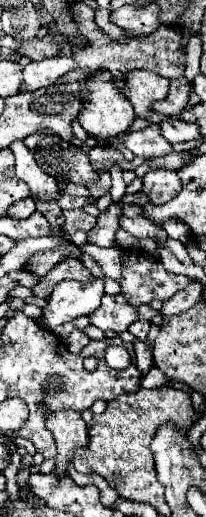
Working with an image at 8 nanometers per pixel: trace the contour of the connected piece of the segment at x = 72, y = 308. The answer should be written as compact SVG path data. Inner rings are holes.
M94 278L94 282L76 282L64 280L54 286L46 306L42 308L40 322L54 330L56 326L74 320L78 316L88 316L100 306L100 298L104 294L104 282Z

